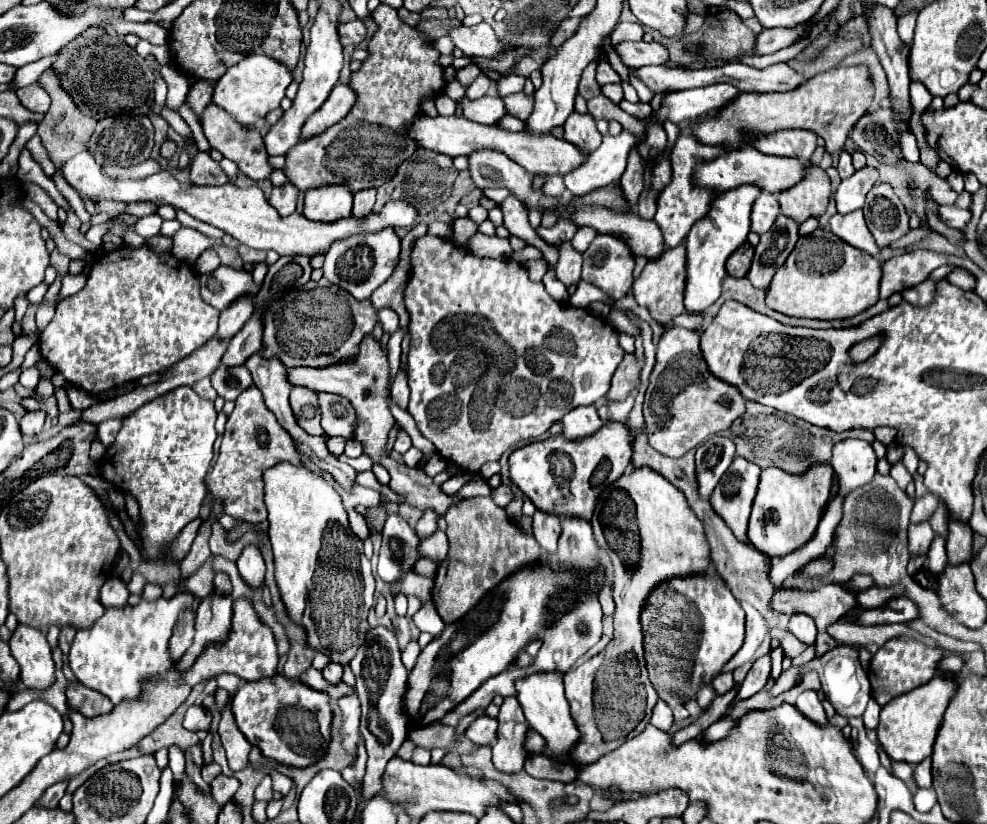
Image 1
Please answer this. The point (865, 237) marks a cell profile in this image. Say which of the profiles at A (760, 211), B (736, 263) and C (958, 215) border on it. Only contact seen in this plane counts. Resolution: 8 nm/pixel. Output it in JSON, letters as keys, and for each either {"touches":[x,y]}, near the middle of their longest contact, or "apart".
{"A":"apart","B":"apart","C":"apart"}

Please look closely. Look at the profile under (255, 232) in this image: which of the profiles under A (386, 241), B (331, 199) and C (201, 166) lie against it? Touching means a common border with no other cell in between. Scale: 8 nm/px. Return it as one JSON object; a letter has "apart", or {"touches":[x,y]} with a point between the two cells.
{"A":{"touches":[356,234]},"B":{"touches":[324,222]},"C":{"touches":[210,184]}}

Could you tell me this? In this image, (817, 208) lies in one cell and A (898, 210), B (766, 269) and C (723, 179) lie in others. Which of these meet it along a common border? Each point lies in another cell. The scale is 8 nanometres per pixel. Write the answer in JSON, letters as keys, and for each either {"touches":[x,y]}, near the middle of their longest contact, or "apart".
{"A":"apart","B":{"touches":[790,218]},"C":{"touches":[797,183]}}

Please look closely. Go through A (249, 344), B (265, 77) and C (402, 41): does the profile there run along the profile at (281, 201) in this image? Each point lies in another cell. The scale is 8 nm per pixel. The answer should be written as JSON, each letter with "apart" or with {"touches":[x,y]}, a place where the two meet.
{"A":"apart","B":"apart","C":{"touches":[294,185]}}

